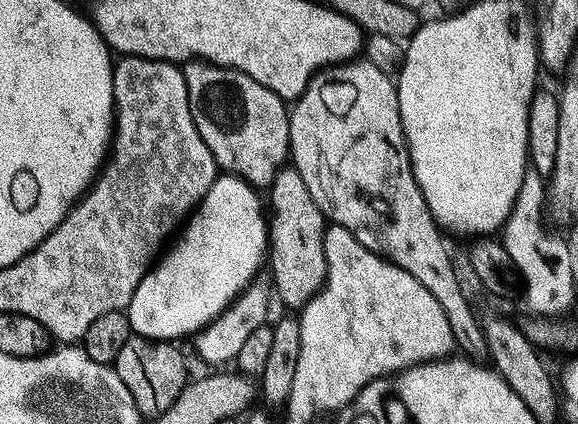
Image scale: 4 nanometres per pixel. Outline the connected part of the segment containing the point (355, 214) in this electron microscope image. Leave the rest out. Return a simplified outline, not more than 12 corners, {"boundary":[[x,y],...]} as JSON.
{"boundary":[[321,69],[290,106],[290,164],[330,224],[441,303],[486,362],[413,175],[393,77]]}

